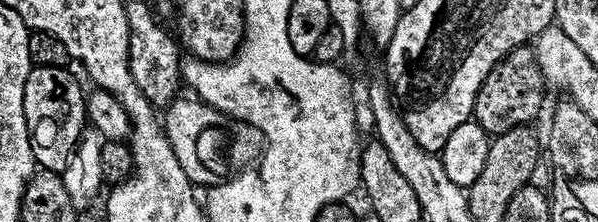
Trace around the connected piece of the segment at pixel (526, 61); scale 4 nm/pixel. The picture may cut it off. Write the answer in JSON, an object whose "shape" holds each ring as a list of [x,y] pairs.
{"shape":[[[530,44],[519,45],[503,56],[481,83],[473,119],[489,135],[526,126],[538,115],[539,108],[543,105],[543,89],[545,90],[545,82],[534,48]]]}

